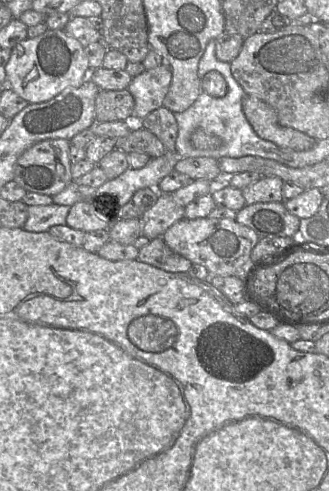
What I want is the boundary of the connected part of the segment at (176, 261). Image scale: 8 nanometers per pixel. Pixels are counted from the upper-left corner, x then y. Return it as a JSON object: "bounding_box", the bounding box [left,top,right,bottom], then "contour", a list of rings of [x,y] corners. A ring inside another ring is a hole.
{"bounding_box":[137,237,192,273],"contour":[[[161,237],[141,246],[137,260],[171,273],[187,273],[192,266],[188,259],[171,250]]]}

